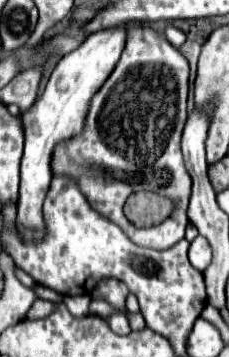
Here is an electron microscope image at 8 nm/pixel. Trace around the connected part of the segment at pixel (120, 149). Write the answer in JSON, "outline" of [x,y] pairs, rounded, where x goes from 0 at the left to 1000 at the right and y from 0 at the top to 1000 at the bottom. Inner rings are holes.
{"outline":[[[642,70],[555,76],[555,120],[528,151],[528,171],[511,176],[476,227],[459,227],[459,238],[406,272],[380,328],[380,361],[345,384],[328,384],[328,395],[293,395],[293,406],[275,412],[258,406],[258,417],[240,417],[240,462],[223,462],[231,485],[319,496],[371,535],[406,585],[424,585],[485,619],[520,625],[520,636],[555,653],[555,664],[616,692],[729,697],[808,664],[808,636],[825,625],[817,569],[834,541],[834,490],[808,473],[782,395],[817,333],[817,249],[825,249],[825,176],[782,148],[782,137],[764,137],[721,109],[721,98],[686,92]],[[616,529],[729,546],[738,557],[764,563],[764,591],[729,619],[651,641],[598,641],[581,625],[555,619],[555,608],[537,602],[537,569],[572,541]]]}

